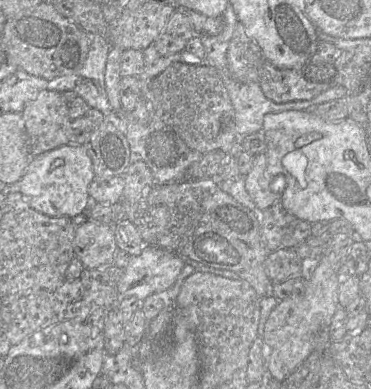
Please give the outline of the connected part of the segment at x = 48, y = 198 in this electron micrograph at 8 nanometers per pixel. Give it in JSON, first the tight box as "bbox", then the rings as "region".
{"bbox":[17,143,94,218],"region":[[[69,143],[32,157],[17,183],[17,189],[34,210],[51,217],[72,218],[82,212],[88,212],[91,202],[89,185],[94,177],[86,144]]]}

